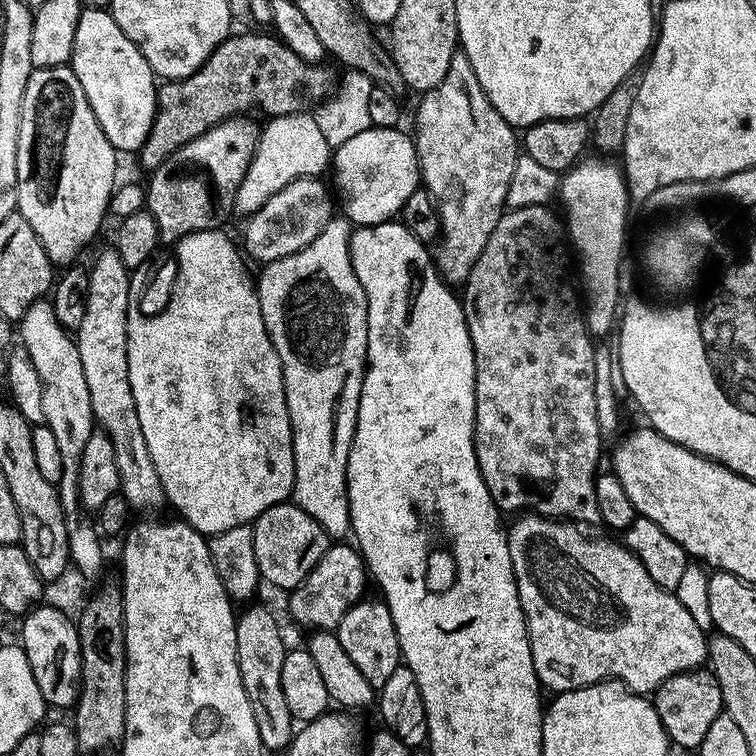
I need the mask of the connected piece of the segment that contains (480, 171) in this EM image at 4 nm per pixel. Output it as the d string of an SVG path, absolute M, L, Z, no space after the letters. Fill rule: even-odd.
M457 50L450 60L446 78L442 78L434 90L423 93L419 100L414 139L420 175L423 187L428 189L440 207L440 239L434 252L436 269L440 271L445 284L460 286L468 279L470 270L474 270L478 254L486 250L486 242L490 242L494 226L498 226L500 217L506 211L507 191L518 157L518 132L506 122L506 118L502 118L502 114L498 114L498 110L494 110L490 98L486 98L478 82L478 74L474 74L474 66L470 66L470 58L466 58L462 50Z

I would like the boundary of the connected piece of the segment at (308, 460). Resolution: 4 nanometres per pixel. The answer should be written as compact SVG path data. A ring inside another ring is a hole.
M333 218L324 230L304 249L290 254L272 263L265 263L262 270L264 273L258 276L258 291L260 293L260 309L262 318L266 322L266 330L278 350L278 358L282 362L284 371L284 393L288 403L288 413L292 423L292 445L294 446L294 486L290 497L291 503L298 505L326 534L336 542L343 541L349 535L352 527L350 518L350 506L348 505L348 455L352 449L352 439L356 429L356 415L358 414L358 402L360 391L364 381L364 370L368 358L368 303L366 294L362 290L362 282L358 282L358 274L354 274L354 266L350 262L350 238L354 228L344 218Z

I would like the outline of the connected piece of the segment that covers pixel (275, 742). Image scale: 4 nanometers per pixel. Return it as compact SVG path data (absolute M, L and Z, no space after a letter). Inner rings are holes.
M249 603L249 608L236 617L236 657L238 670L242 674L242 686L250 698L250 708L254 710L260 744L272 753L279 748L287 749L294 735L290 706L286 706L286 697L282 695L282 662L286 645L275 614L256 603Z

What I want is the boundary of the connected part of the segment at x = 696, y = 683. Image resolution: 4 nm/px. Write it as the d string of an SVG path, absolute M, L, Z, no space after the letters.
M693 670L679 672L666 678L658 685L654 693L656 713L666 730L669 741L680 748L699 749L702 738L706 738L706 730L724 711L722 693L719 684L711 671Z

